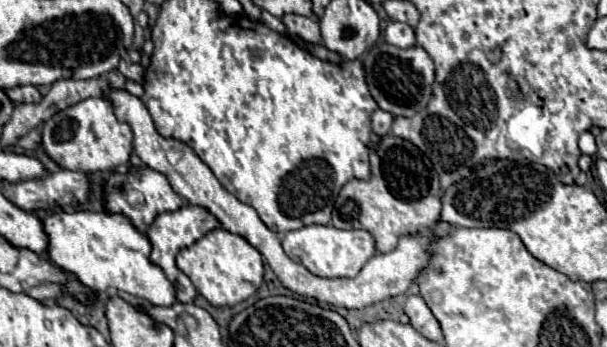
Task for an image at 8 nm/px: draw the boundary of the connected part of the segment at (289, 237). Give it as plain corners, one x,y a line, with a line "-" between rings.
307,225
297,231
283,235
283,249
287,257
295,263
301,263
317,277
355,277
363,263
367,263
375,253
375,239
369,231
363,229
335,229
331,225

